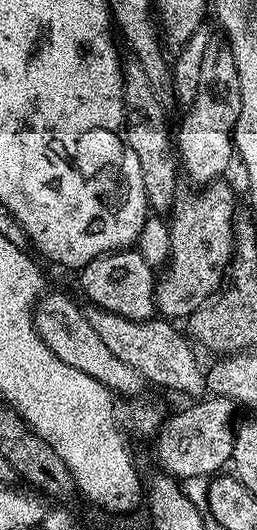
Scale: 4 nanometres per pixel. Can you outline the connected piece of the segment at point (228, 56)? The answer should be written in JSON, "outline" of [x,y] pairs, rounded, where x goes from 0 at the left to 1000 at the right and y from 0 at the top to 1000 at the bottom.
{"outline":[[[868,74],[825,75],[794,91],[778,115],[759,123],[774,134],[767,175],[755,177],[747,196],[728,198],[716,221],[700,226],[700,243],[677,249],[677,277],[693,296],[696,315],[751,340],[751,349],[809,351],[829,342],[868,334],[887,308],[911,302],[911,251],[918,225],[934,213],[934,164],[926,162],[926,136],[911,125],[903,89]]]}

